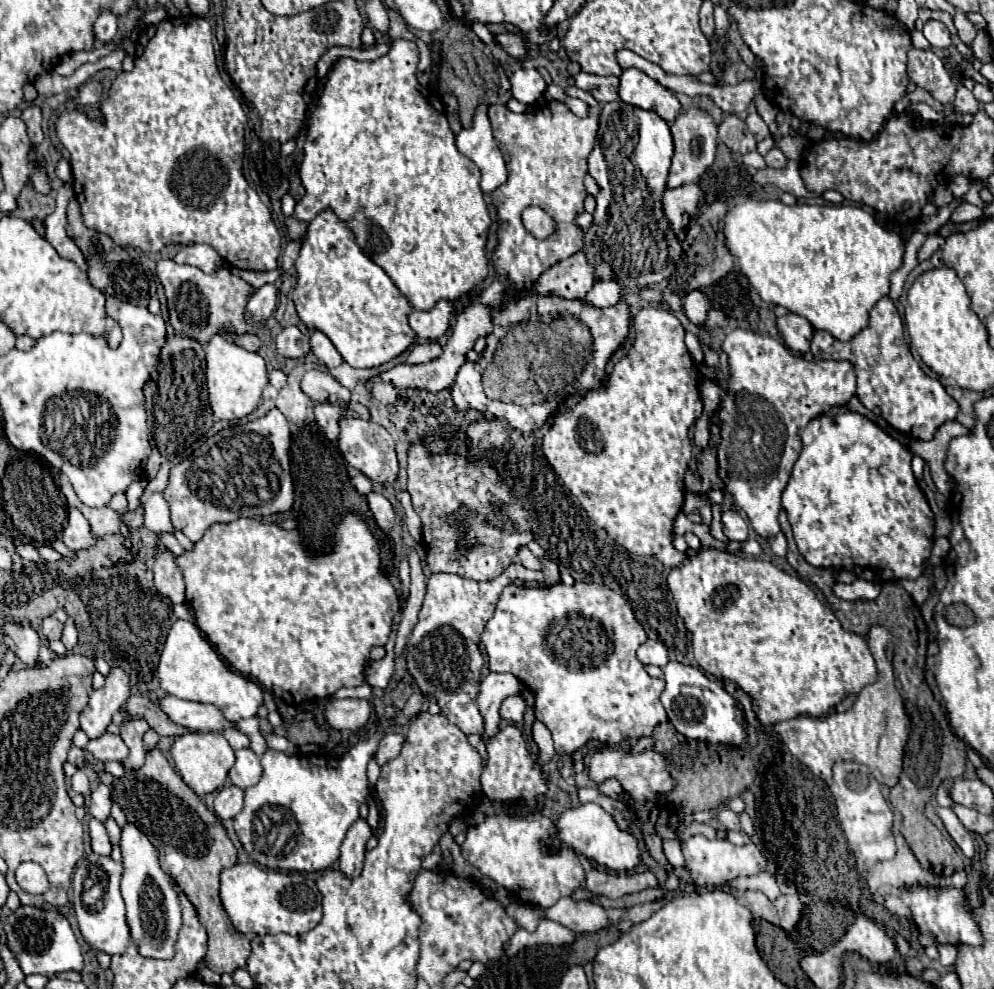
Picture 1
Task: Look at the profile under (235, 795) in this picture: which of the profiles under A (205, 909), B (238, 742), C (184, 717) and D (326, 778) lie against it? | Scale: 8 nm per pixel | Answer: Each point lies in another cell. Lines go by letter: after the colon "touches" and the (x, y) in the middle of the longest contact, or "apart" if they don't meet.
A: touches (216, 815)
B: apart
C: apart
D: touches (243, 803)

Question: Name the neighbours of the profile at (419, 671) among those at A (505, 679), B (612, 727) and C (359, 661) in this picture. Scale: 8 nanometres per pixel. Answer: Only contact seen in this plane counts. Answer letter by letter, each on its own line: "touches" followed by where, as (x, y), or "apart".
A: touches (479, 708)
B: touches (489, 619)
C: apart

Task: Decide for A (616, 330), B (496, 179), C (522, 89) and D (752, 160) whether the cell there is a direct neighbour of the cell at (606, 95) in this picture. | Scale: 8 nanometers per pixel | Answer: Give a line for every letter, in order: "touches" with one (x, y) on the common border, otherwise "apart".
A: touches (588, 92)
B: apart
C: apart
D: apart

